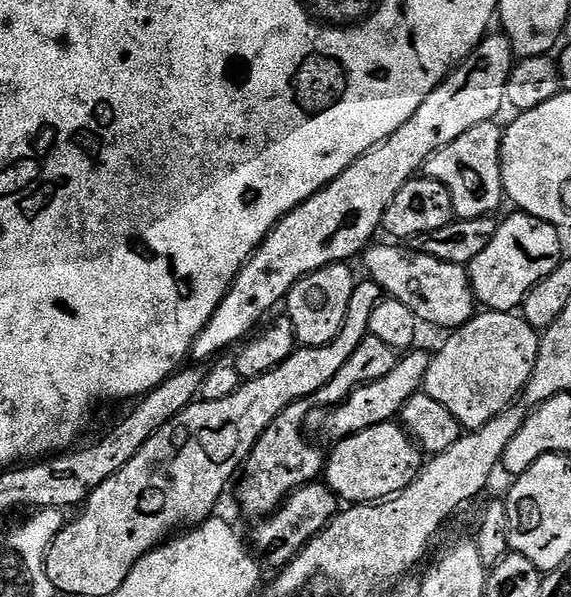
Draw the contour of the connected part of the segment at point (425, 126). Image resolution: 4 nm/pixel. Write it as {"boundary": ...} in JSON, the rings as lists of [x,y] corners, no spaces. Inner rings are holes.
{"boundary":[[[504,33],[493,34],[486,34],[472,55],[450,71],[427,101],[415,109],[411,121],[395,129],[395,133],[378,147],[359,156],[342,175],[335,177],[335,181],[277,222],[275,229],[241,268],[219,309],[193,342],[191,355],[194,360],[209,359],[248,340],[258,330],[257,322],[276,303],[284,304],[289,290],[303,276],[333,263],[353,261],[357,254],[358,258],[374,242],[373,234],[382,230],[395,193],[424,168],[430,157],[451,145],[451,141],[463,137],[467,129],[498,118],[501,107],[506,106],[507,81],[515,66],[515,56],[508,37]]]}

